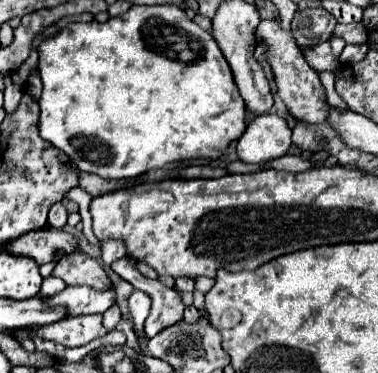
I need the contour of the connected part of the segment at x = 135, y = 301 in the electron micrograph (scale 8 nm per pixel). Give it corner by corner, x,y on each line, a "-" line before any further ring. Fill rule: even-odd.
133,291
127,299
127,305
129,305
129,313
133,317
133,325
135,325
135,335
139,339
139,343
145,339
145,333
143,333
143,323
149,315
149,307
151,307
151,299
143,293
143,291

